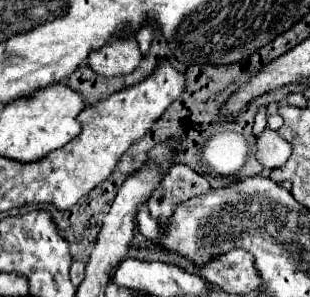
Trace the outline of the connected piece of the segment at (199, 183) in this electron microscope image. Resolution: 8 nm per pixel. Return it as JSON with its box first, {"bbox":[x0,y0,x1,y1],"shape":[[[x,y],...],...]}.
{"bbox":[149,164,211,222],"shape":[[[185,164],[173,166],[165,174],[163,182],[159,182],[157,190],[153,190],[155,194],[149,198],[149,210],[153,220],[165,222],[181,202],[205,194],[207,190],[211,190],[209,182],[197,172],[193,172],[189,166]]]}

